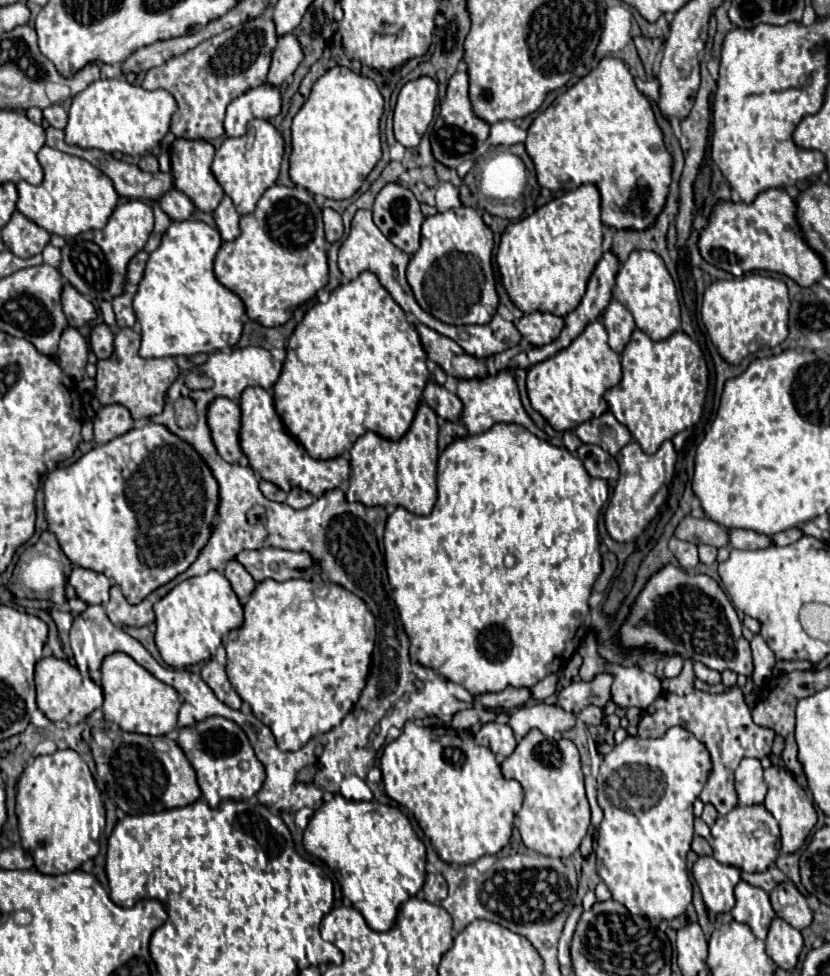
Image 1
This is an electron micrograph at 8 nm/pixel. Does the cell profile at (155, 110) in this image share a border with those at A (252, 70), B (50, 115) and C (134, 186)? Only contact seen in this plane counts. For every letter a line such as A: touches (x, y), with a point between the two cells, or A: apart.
A: touches (172, 97)
B: touches (67, 120)
C: touches (97, 149)

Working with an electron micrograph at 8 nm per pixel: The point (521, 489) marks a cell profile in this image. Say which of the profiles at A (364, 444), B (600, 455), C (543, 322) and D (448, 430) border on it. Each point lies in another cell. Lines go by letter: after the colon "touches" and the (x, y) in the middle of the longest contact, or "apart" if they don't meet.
A: touches (436, 494)
B: touches (587, 471)
C: apart
D: touches (452, 442)

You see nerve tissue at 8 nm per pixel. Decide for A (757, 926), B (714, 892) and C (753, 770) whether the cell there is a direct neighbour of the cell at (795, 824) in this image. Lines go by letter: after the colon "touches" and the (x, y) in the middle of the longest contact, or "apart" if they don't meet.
A: apart
B: apart
C: touches (765, 784)

